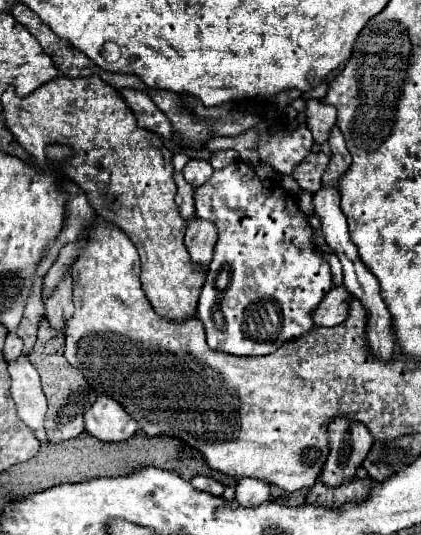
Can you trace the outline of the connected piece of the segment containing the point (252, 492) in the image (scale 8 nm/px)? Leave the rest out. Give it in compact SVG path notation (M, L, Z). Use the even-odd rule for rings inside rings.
M239 478L235 484L235 502L239 506L259 506L271 498L269 484L257 478Z

